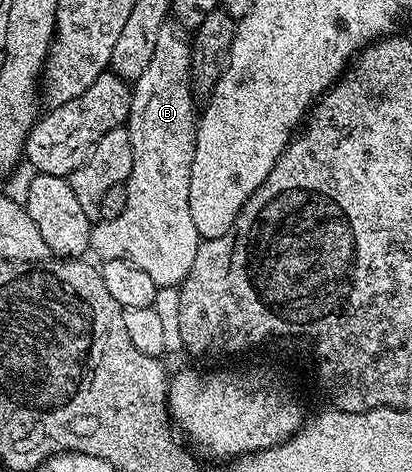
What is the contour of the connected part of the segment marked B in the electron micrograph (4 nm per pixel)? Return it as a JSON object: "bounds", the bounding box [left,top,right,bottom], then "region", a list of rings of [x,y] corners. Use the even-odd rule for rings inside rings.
{"bounds":[91,21,200,288],"region":[[[164,21],[161,25],[161,33],[157,37],[157,46],[153,49],[153,58],[150,59],[149,65],[145,68],[145,73],[141,73],[139,79],[134,80],[131,89],[131,108],[129,109],[129,117],[126,121],[126,129],[129,133],[129,145],[133,145],[133,169],[127,178],[127,198],[125,209],[117,217],[112,219],[104,219],[96,222],[91,229],[91,246],[92,252],[96,251],[100,255],[100,260],[120,259],[121,261],[129,261],[141,269],[144,273],[149,273],[149,277],[153,277],[156,288],[161,287],[179,287],[183,279],[189,273],[189,269],[193,269],[193,257],[197,257],[197,249],[200,245],[199,234],[197,233],[197,225],[193,225],[193,213],[189,213],[189,177],[193,169],[193,153],[195,152],[195,128],[197,126],[197,104],[191,95],[191,45],[189,35],[184,28],[180,27],[174,21]]]}

